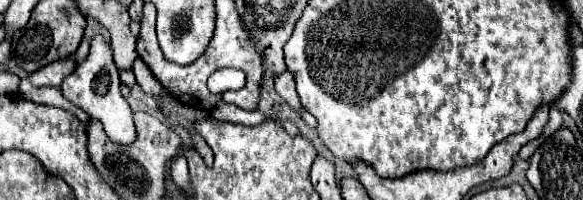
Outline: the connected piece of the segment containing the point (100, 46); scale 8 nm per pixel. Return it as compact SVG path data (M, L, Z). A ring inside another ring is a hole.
M97 35L91 41L91 51L89 51L87 59L61 83L59 89L61 89L61 93L63 93L63 97L67 101L71 101L79 109L83 109L89 117L101 121L103 123L103 131L107 133L107 137L111 141L121 143L121 145L129 145L129 127L121 127L119 73L117 73L117 67L113 63L111 47L109 47L109 43L105 43L105 39L101 35Z

